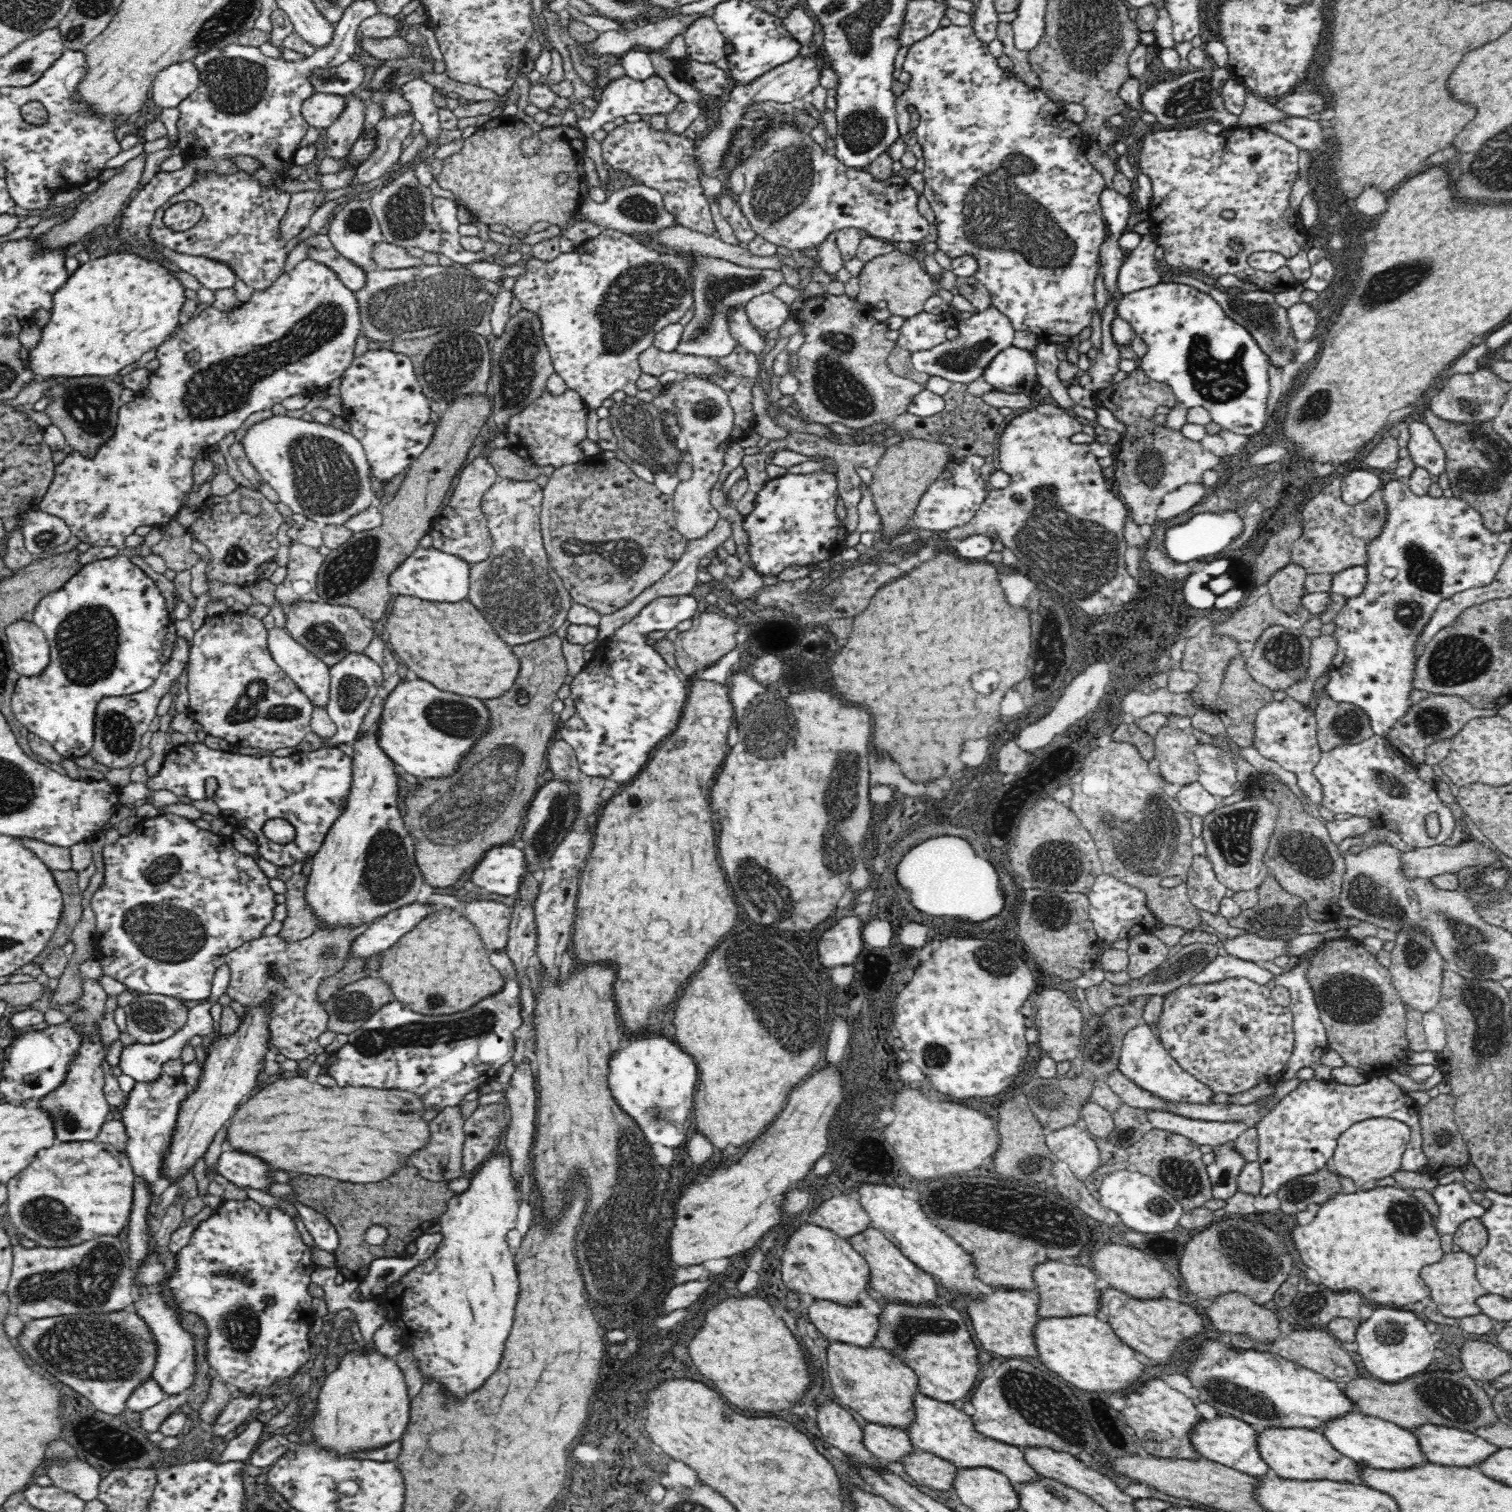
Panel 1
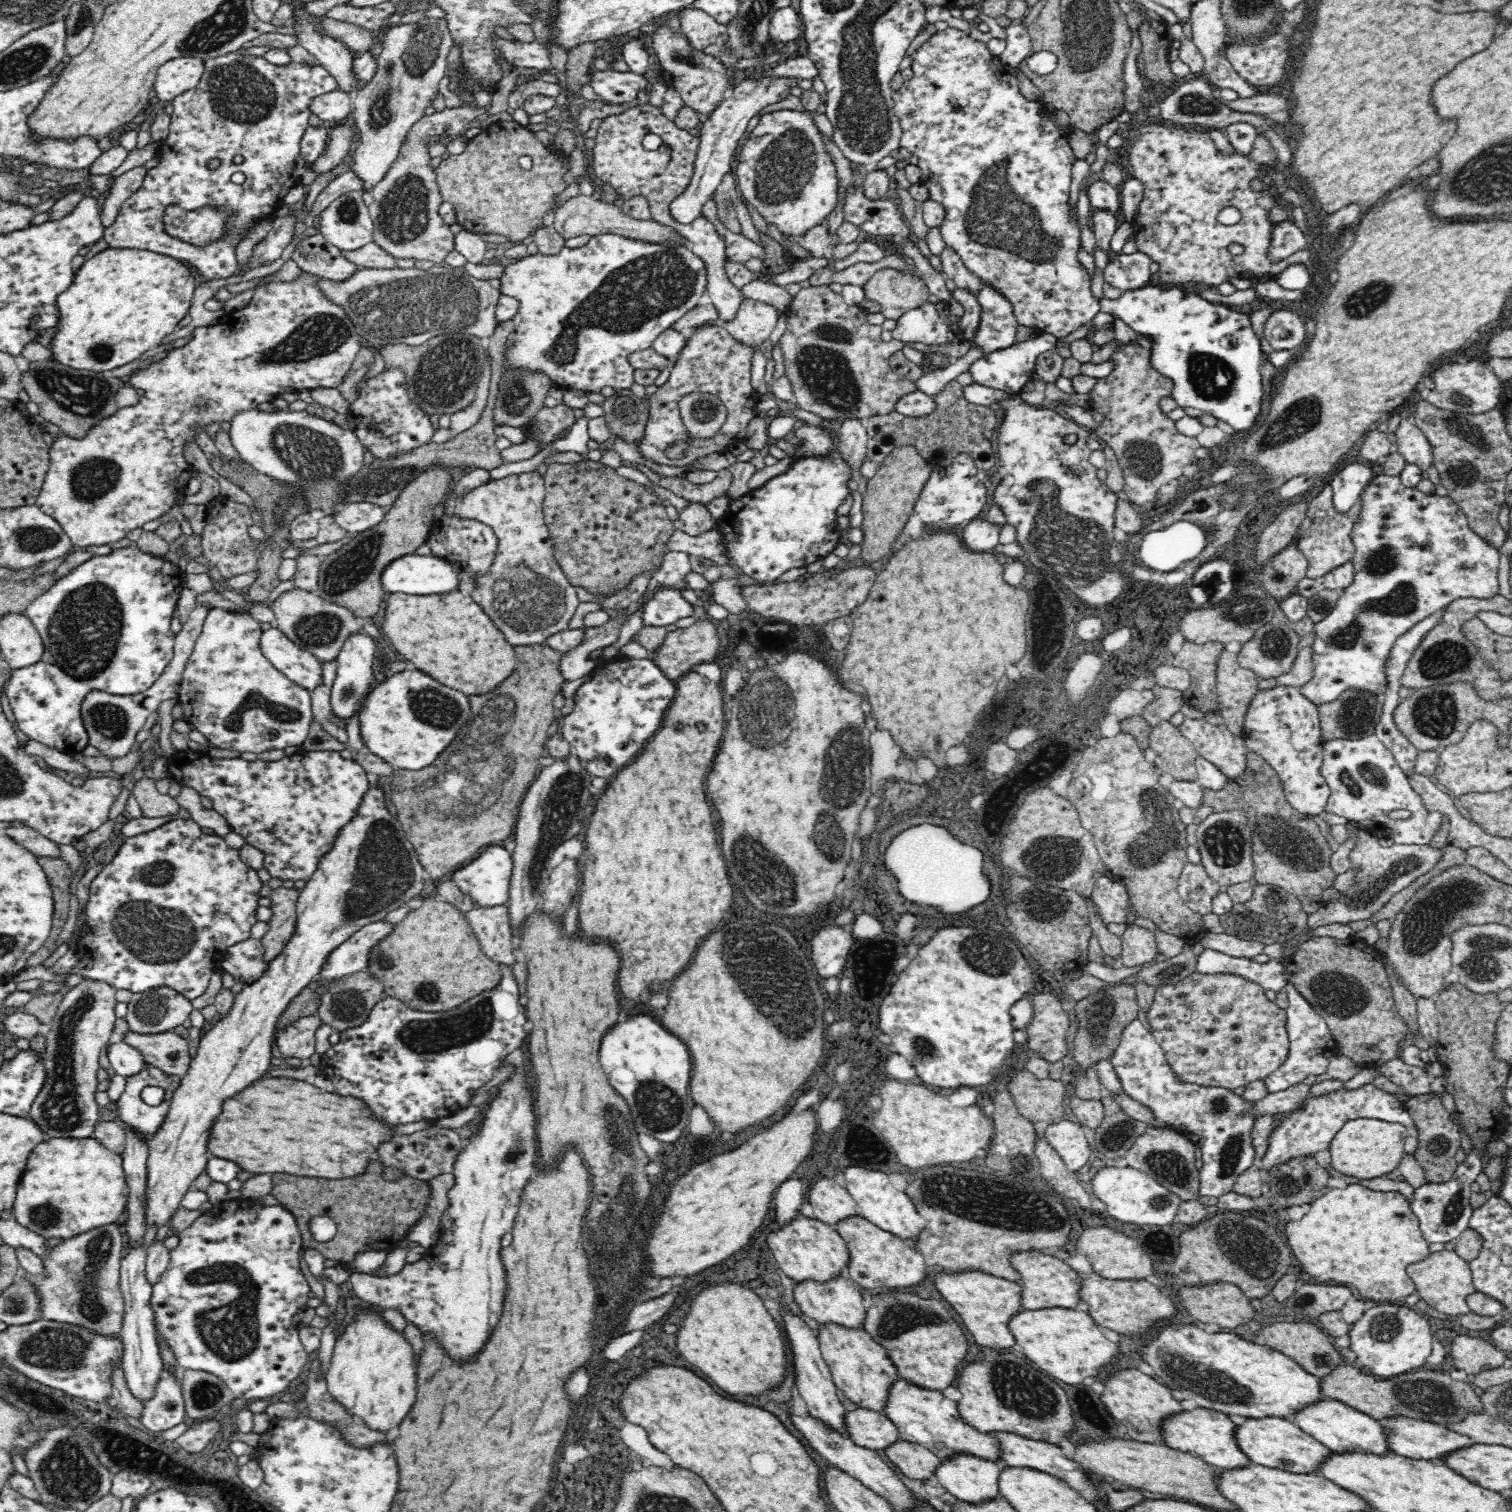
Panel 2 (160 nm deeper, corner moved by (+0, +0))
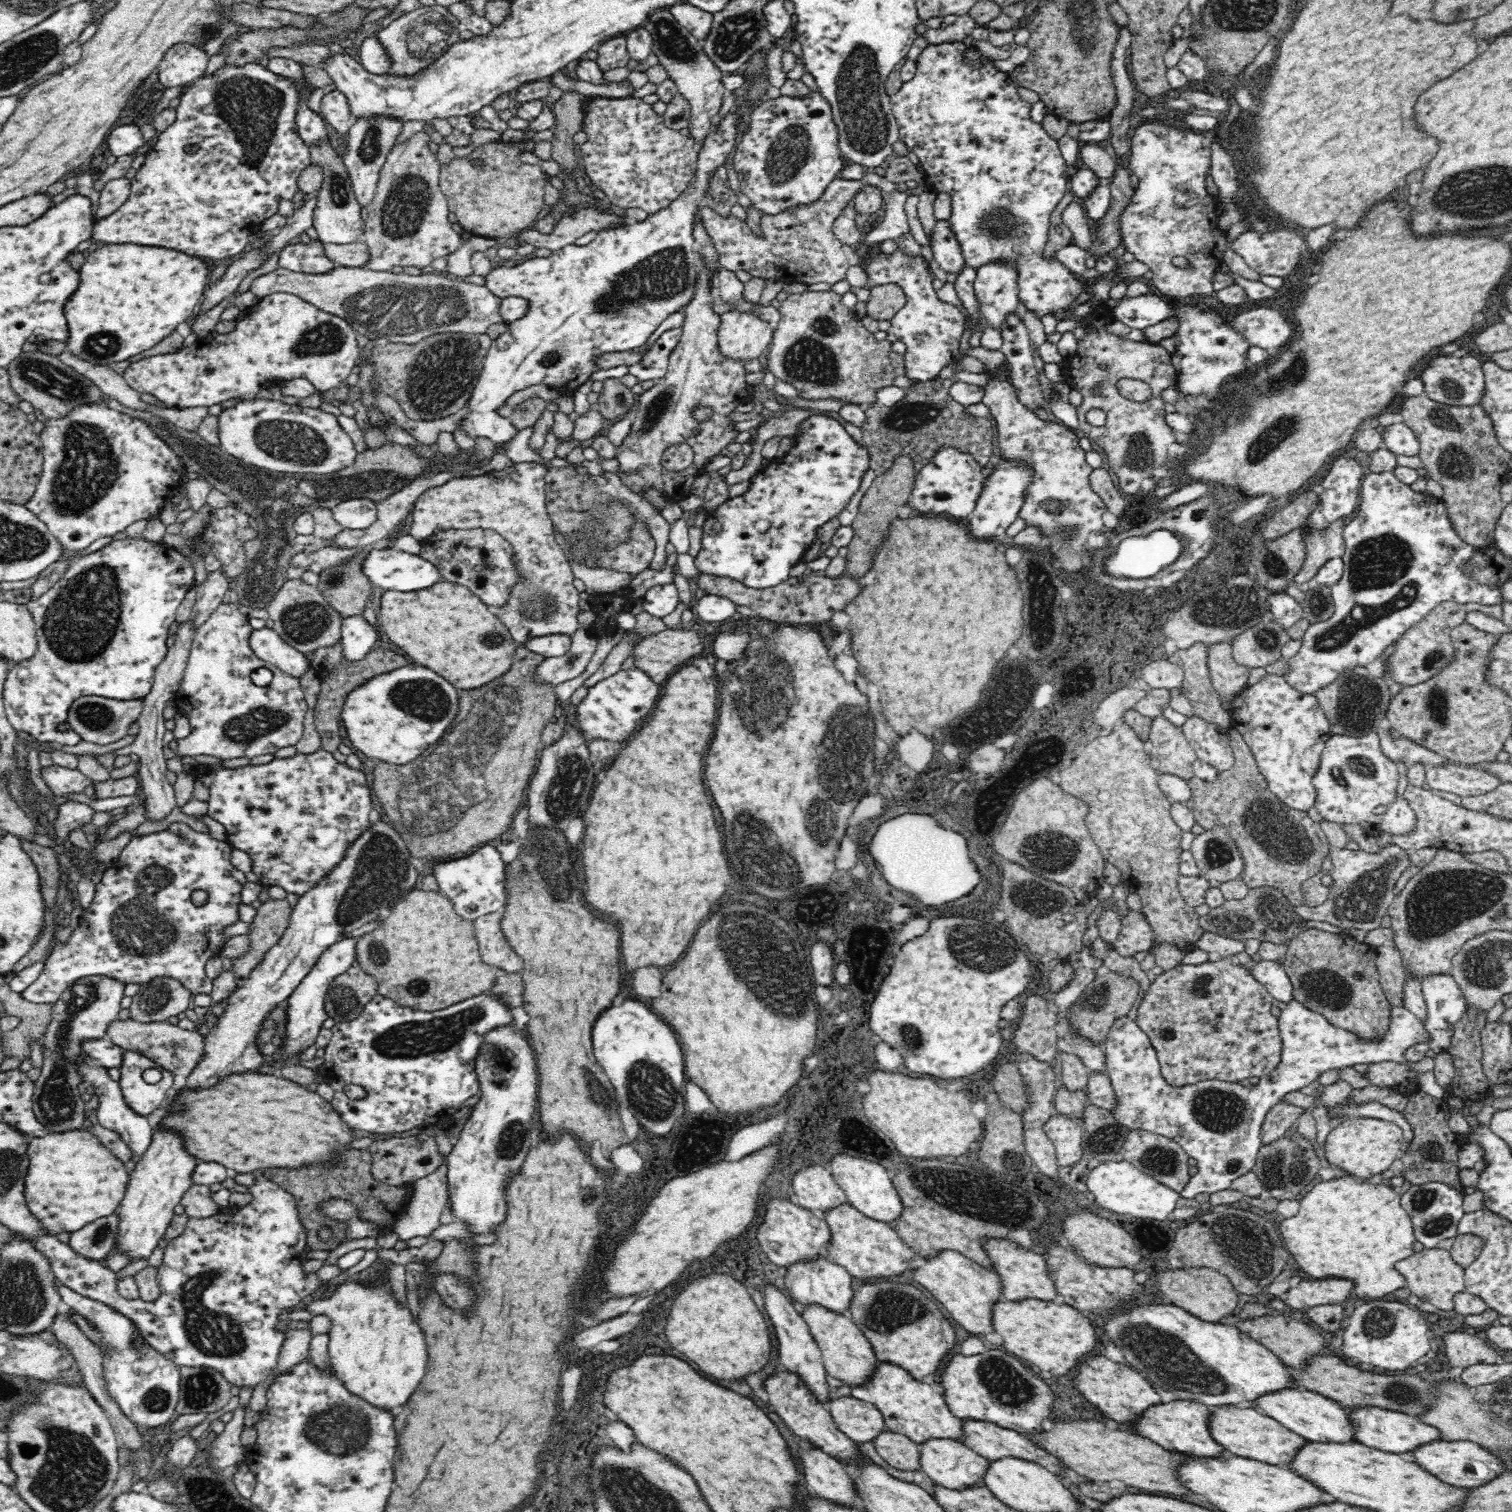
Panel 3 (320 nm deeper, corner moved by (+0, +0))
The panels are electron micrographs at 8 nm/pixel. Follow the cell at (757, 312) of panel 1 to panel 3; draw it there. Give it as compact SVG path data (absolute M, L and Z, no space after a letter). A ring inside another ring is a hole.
M738 309L727 311L721 315L718 332L720 351L742 362L756 359L769 349L774 331L768 319L758 313Z

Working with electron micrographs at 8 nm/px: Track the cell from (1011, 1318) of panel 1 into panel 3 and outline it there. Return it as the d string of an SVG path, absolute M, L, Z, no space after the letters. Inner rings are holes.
M954 1250L943 1251L936 1258L923 1258L925 1264L912 1272L912 1278L924 1286L932 1295L952 1312L952 1318L960 1322L970 1334L992 1334L994 1332L994 1308L1005 1300L1002 1276L990 1271Z

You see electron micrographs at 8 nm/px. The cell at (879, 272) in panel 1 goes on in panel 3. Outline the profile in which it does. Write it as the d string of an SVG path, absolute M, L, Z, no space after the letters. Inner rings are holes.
M898 283L872 285L867 303L867 316L879 320L891 320L899 310L906 307L907 294Z

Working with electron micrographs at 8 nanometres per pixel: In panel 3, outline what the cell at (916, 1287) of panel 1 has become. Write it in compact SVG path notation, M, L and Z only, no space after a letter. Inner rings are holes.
M849 1204L828 1210L822 1215L832 1231L832 1244L827 1255L830 1262L843 1266L854 1278L868 1280L900 1276L908 1272L918 1258L918 1254L904 1242L892 1225L866 1218Z

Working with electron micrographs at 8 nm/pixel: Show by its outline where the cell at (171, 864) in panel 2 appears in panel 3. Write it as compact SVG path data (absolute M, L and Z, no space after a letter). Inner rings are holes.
M184 822L170 823L167 829L160 832L132 837L132 840L126 845L126 848L123 848L120 856L110 862L106 870L104 870L100 882L95 884L94 898L90 906L83 911L83 916L79 921L78 927L74 929L66 943L58 941L54 944L54 950L50 952L46 960L45 970L34 983L30 984L26 990L20 993L22 999L36 1004L56 1003L56 1000L59 1000L65 994L65 991L68 991L68 988L71 988L79 979L90 976L106 977L118 981L118 983L124 986L127 984L147 984L152 980L166 977L166 979L178 981L192 996L196 997L200 994L210 996L213 990L213 981L206 976L206 962L208 962L210 958L217 956L216 954L220 953L222 950L224 943L226 943L226 928L230 928L232 924L236 924L236 922L240 920L240 913L238 912L240 912L240 904L243 904L242 888L244 888L244 884L248 882L246 874L242 872L242 870L238 870L238 868L233 866L232 862L230 862L233 849L234 848L232 848L226 840L216 840L208 833L194 831L190 829L188 824L184 824ZM196 890L204 890L204 892L208 894L206 904L202 904L202 906L192 904L192 892L196 892Z

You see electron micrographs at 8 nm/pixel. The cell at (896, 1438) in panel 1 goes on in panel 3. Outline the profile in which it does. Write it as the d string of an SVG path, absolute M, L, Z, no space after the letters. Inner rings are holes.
M840 1396L829 1401L828 1409L836 1426L854 1442L872 1442L888 1431L880 1409L865 1400Z

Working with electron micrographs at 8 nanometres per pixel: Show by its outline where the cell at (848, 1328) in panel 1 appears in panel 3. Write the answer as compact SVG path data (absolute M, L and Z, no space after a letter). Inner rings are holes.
M822 1256L820 1261L790 1266L787 1269L784 1285L790 1296L802 1306L820 1306L828 1312L849 1315L854 1298L852 1275L843 1266L830 1262L828 1256Z

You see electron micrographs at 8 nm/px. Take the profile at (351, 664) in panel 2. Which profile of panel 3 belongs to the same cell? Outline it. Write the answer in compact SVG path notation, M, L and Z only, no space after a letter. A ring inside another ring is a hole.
M360 616L346 617L341 628L343 658L350 662L360 662L370 654L376 642L377 627L372 627Z

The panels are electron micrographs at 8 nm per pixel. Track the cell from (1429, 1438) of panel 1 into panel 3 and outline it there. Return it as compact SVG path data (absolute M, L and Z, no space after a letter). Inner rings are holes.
M1364 1407L1358 1408L1358 1410L1349 1410L1348 1415L1352 1417L1352 1421L1356 1425L1358 1442L1383 1452L1409 1457L1410 1453L1418 1451L1421 1446L1444 1441L1442 1440L1442 1431L1440 1429L1424 1423L1421 1418L1402 1412L1378 1407Z

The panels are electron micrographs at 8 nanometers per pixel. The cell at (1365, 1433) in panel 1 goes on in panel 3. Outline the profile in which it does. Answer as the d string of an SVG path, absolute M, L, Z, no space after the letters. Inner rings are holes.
M1292 1388L1292 1390L1282 1390L1278 1394L1262 1396L1260 1400L1256 1400L1254 1408L1274 1417L1286 1428L1292 1429L1292 1432L1296 1432L1296 1434L1312 1442L1320 1442L1322 1444L1358 1442L1356 1425L1354 1425L1352 1417L1348 1415L1348 1408L1330 1397L1322 1396L1306 1389Z

